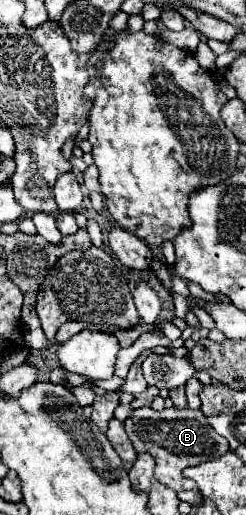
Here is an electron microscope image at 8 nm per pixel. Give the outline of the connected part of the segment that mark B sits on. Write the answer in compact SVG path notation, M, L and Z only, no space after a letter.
M139 407L133 411L129 419L123 421L123 425L135 451L149 453L155 457L157 481L175 489L177 493L185 489L197 489L197 485L191 479L183 479L181 471L185 467L217 459L229 449L227 441L213 431L213 427L207 423L207 419L203 417L199 409L193 411L193 409L177 409L177 407L167 409L165 407L163 411L155 411L151 407Z

